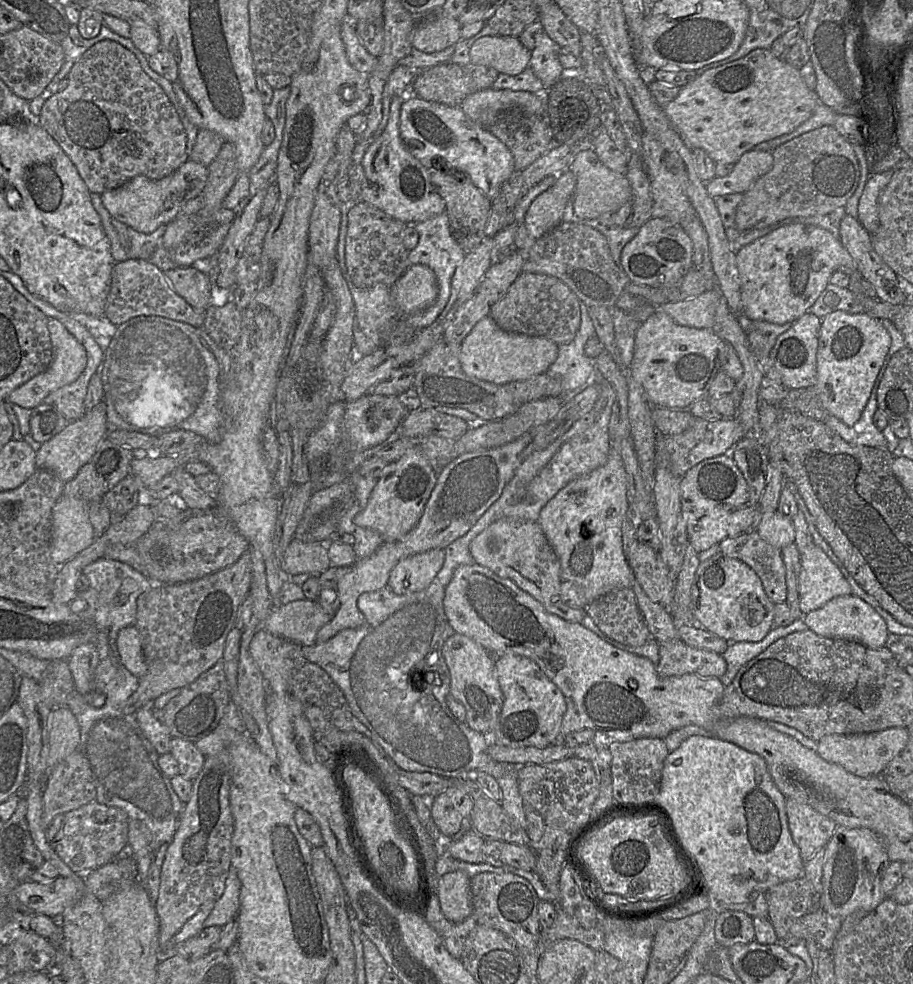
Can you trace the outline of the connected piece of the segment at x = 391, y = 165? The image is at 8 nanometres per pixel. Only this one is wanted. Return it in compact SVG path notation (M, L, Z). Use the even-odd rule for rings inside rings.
M394 96L388 122L382 134L367 148L361 165L364 181L361 201L382 210L404 224L416 224L434 218L446 210L445 202L430 182L426 168L415 158L400 137L400 110L404 97Z

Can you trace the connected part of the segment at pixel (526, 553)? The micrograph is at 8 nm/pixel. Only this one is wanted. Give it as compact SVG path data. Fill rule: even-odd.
M500 519L473 539L470 553L475 564L489 569L500 578L512 580L520 589L537 599L550 613L569 622L582 624L587 615L586 609L572 608L562 601L561 562L538 521Z

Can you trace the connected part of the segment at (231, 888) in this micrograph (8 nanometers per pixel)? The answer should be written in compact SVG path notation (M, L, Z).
M232 866L226 880L226 888L204 922L204 927L220 926L231 922L238 917L240 909L241 882L238 878L236 869Z

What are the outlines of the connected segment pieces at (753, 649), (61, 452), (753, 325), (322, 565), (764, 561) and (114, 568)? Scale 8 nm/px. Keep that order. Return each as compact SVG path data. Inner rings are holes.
M802 619L795 620L787 627L774 628L759 642L736 642L730 643L722 657L726 661L727 669L719 680L726 687L736 676L739 669L750 660L765 651L771 644L786 637L793 632L809 630Z
M103 400L81 418L70 421L60 433L49 441L41 444L40 449L36 452L36 467L54 473L63 482L69 481L93 457L108 431L107 406Z
M744 315L739 317L739 324L744 330L751 350L758 357L770 355L777 337L785 332L792 323L774 324L766 321L751 321Z
M295 538L287 546L282 561L285 575L318 575L330 567L326 542L304 542Z
M752 529L719 544L720 553L747 564L760 578L765 593L776 605L786 602L786 568L782 551L773 547Z
M101 558L95 562L87 565L83 569L83 574L89 580L89 588L86 591L77 591L77 598L69 604L69 607L73 613L78 614L83 620L92 623L95 628L94 641L89 642L89 643L95 644L97 652L98 652L98 656L99 656L99 664L97 665L97 667L95 669L95 673L94 673L94 688L97 692L104 694L105 703L101 707L95 707L86 701L86 696L84 694L78 692L75 689L67 697L64 706L69 708L73 712L73 714L76 716L78 723L79 723L80 742L79 742L78 750L87 759L87 761L91 767L91 770L92 770L92 773L94 776L95 786L96 786L95 801L97 801L101 804L108 805L108 806L121 808L122 810L124 810L126 812L126 814L128 816L128 850L129 850L129 853L134 857L134 859L136 860L136 863L137 863L137 868L138 868L137 881L139 882L139 884L142 887L144 887L144 889L148 893L150 901L155 905L155 903L158 899L158 895L159 895L160 882L161 882L161 871L162 871L162 866L163 866L163 862L165 859L165 854L166 854L167 848L170 845L170 843L172 842L175 832L179 826L179 822L180 822L181 815L183 813L184 807L185 807L185 803L179 799L179 797L177 796L177 794L173 790L171 782L170 782L170 778L167 777L164 774L164 772L161 770L161 768L158 764L158 758L160 755L156 752L155 748L152 746L150 741L144 735L139 723L137 722L137 720L135 718L135 714L126 714L123 711L127 699L139 687L140 678L138 676L132 674L122 664L122 662L120 660L119 653L117 651L116 639L117 639L117 635L118 635L119 631L122 628L136 624L137 600L138 600L139 596L142 593L150 590L154 586L160 585L160 584L156 584L154 581L150 581L147 577L145 577L143 574L141 574L140 572L138 572L137 570L135 570L133 567L131 567L130 565L128 565L126 563L123 563L123 562L120 562L117 560L113 560L113 559L107 559L107 558ZM126 578L131 578L136 582L136 589L130 595L127 596L127 599L124 601L124 603L118 603L118 601L119 601L118 595L120 594L120 587L122 585L122 582Z

